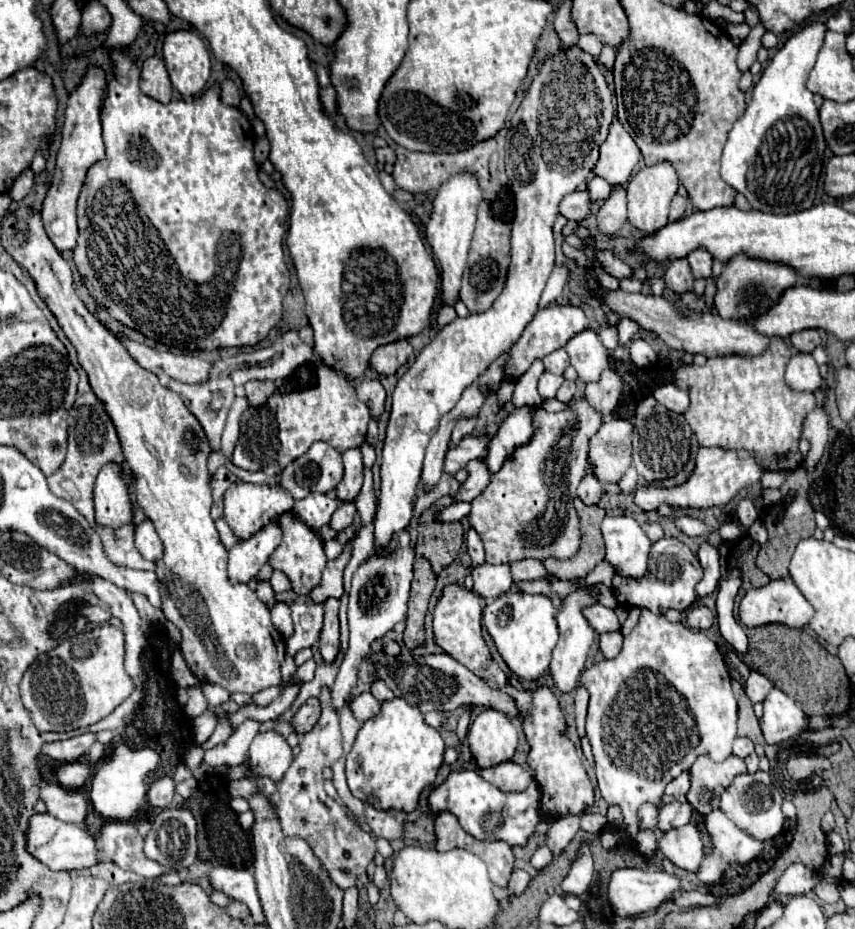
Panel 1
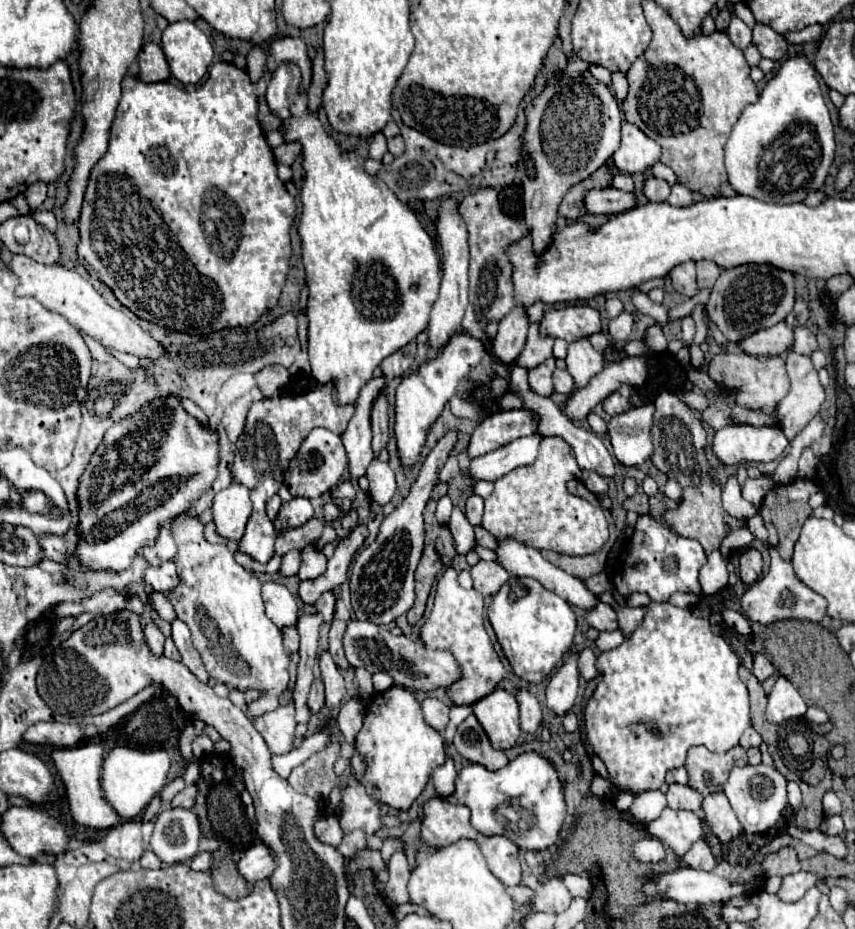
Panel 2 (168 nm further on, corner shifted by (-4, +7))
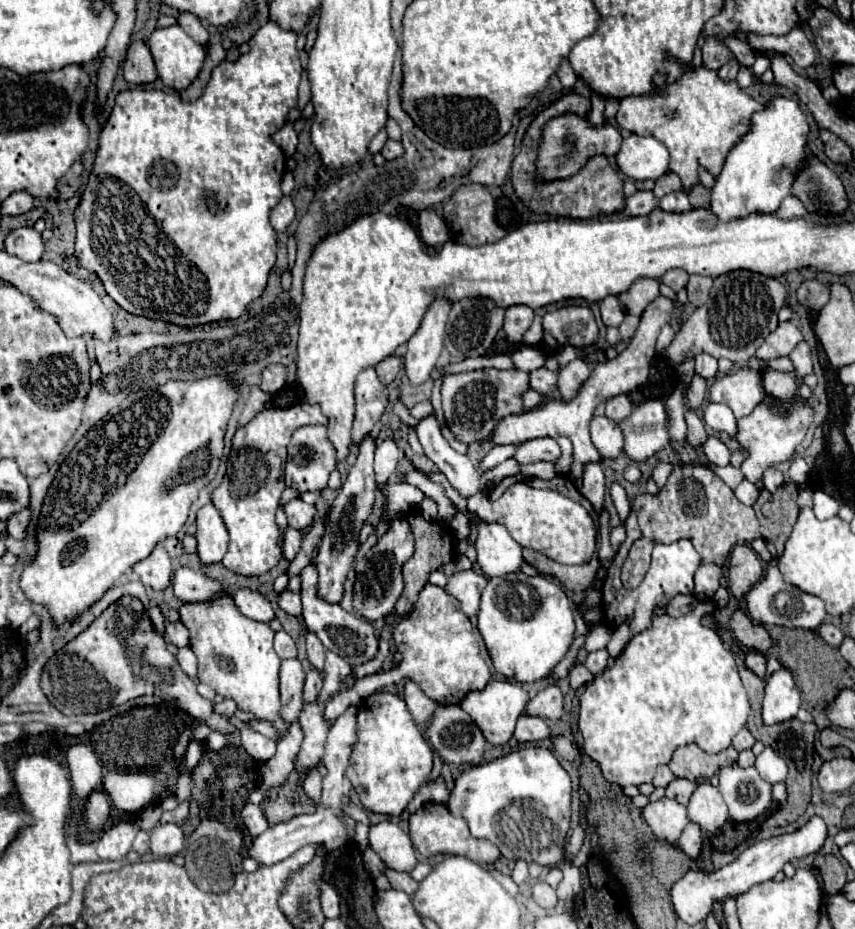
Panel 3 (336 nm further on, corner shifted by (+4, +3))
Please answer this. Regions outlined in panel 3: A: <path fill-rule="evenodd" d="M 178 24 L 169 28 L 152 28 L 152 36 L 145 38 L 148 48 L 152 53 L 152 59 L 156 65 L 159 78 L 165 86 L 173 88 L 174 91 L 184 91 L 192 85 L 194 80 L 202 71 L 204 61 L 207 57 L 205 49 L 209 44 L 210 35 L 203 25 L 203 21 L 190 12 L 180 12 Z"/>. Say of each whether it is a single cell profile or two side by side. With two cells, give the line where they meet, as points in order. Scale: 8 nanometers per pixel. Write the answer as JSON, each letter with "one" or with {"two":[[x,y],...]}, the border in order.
{"A":{"two":[[177,25],[196,42],[205,47]]}}

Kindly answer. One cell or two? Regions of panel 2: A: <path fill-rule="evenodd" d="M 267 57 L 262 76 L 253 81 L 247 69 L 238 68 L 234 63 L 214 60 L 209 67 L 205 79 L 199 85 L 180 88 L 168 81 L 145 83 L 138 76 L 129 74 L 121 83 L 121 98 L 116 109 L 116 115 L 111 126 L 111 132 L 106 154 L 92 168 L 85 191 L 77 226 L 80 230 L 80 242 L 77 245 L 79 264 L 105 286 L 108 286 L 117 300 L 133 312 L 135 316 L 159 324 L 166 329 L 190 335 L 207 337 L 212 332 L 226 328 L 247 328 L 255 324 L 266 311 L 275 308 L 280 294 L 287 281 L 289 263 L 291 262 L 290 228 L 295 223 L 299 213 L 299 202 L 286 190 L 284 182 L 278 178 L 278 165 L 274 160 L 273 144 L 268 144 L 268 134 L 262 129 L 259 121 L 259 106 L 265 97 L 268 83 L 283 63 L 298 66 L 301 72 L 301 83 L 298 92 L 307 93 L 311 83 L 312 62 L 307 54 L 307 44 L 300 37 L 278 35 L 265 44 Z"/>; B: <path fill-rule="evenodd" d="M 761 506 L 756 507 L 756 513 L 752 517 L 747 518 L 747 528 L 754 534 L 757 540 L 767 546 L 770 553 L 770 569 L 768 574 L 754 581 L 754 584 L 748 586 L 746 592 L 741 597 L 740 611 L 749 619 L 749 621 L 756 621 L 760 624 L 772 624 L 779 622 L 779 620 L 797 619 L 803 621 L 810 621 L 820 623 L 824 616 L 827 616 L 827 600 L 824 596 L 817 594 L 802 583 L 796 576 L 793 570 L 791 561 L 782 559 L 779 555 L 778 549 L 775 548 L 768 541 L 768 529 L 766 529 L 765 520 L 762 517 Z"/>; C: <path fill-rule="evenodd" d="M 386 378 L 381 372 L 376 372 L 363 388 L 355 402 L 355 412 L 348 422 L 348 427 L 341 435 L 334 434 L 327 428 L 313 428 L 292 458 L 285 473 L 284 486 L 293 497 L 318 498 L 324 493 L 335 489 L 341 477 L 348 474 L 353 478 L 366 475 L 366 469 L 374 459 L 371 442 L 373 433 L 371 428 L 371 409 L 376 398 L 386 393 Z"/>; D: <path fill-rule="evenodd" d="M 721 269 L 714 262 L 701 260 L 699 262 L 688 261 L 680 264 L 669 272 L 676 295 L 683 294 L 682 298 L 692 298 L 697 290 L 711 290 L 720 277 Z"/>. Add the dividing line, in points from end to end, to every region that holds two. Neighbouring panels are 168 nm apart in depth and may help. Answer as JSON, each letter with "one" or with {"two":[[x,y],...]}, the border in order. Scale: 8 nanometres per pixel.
{"A":"one","B":"one","C":{"two":[[341,435],[340,439],[348,460],[347,473]]},"D":{"two":[[695,262],[696,276],[697,289]]}}

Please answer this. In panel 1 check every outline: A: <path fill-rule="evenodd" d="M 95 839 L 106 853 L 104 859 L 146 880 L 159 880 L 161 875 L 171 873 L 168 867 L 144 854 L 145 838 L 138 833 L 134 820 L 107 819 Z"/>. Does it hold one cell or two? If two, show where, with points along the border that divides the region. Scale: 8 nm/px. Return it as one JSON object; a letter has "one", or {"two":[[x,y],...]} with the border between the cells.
{"A":"one"}

